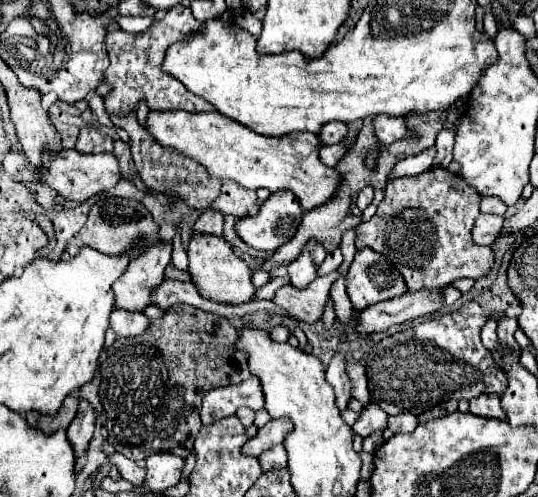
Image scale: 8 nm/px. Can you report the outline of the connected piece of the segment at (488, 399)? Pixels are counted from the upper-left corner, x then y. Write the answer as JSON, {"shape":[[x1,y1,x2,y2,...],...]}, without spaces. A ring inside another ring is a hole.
{"shape":[[481,394,469,402,469,412,483,418,499,418,505,420,505,412,501,408,501,400,497,394]]}

